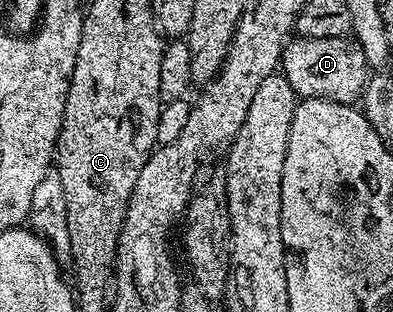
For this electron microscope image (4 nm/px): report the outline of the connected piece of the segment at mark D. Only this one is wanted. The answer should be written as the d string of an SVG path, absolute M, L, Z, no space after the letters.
M297 36L285 47L283 73L298 99L326 98L329 102L353 104L364 95L371 77L371 67L363 56L363 48L352 37Z

